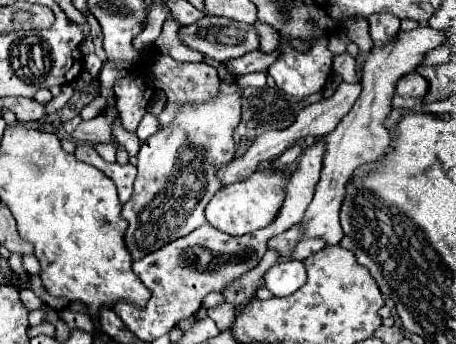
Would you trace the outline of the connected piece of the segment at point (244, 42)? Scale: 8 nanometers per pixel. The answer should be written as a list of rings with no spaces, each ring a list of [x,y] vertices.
[[[204,16],[190,26],[182,26],[178,32],[182,44],[202,52],[212,62],[224,62],[258,50],[256,30],[230,18]]]

